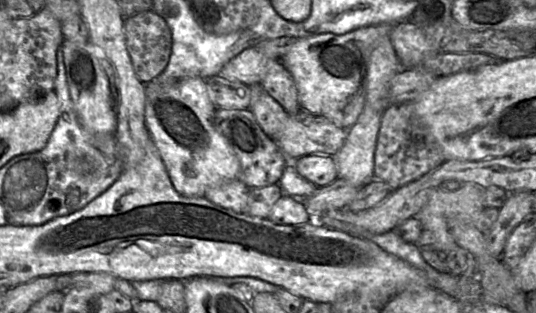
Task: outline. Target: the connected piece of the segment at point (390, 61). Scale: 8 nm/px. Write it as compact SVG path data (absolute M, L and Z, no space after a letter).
M394 24L362 27L346 34L317 34L296 38L280 59L292 75L302 110L322 117L348 130L344 145L333 156L338 177L354 187L374 179L374 155L380 121L387 104L387 93L394 76L401 70L389 40Z

